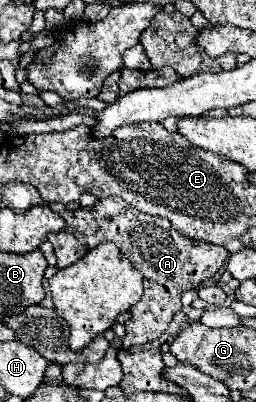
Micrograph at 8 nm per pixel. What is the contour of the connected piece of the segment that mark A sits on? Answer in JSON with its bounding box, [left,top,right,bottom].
[49,198,229,348]

